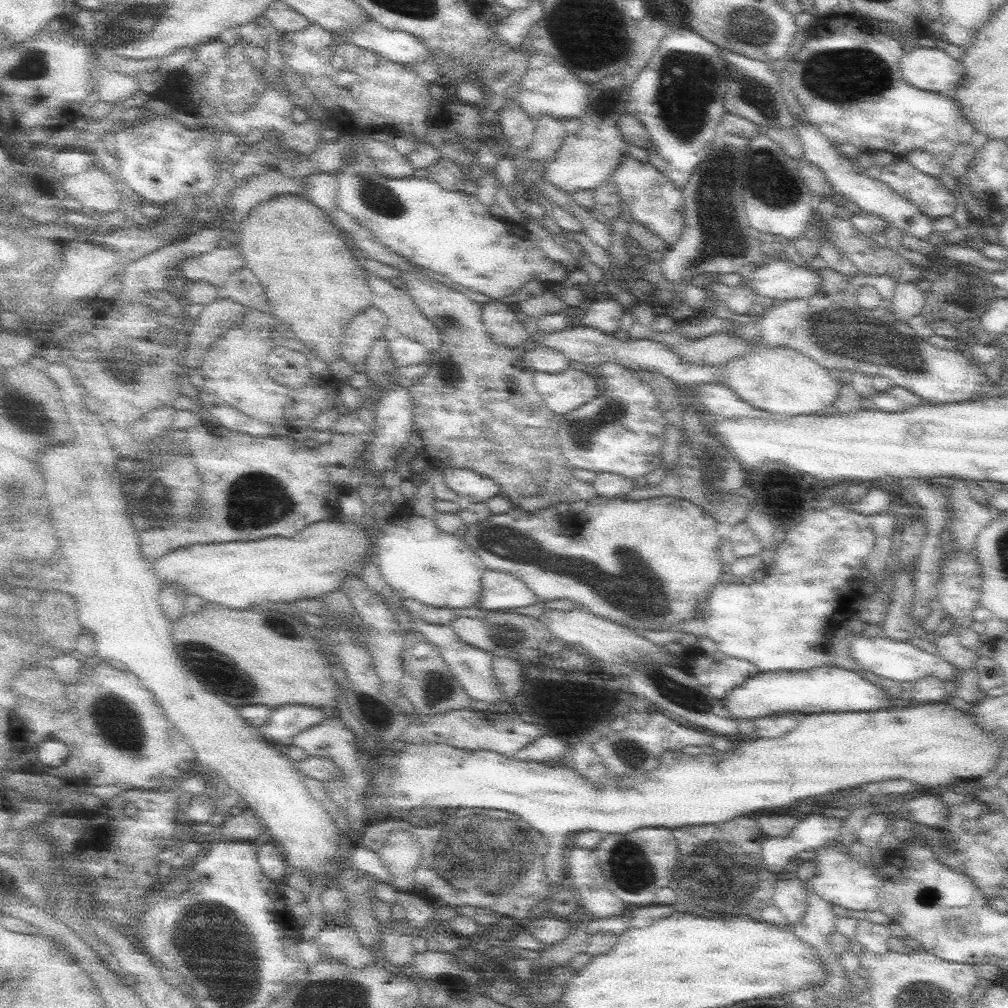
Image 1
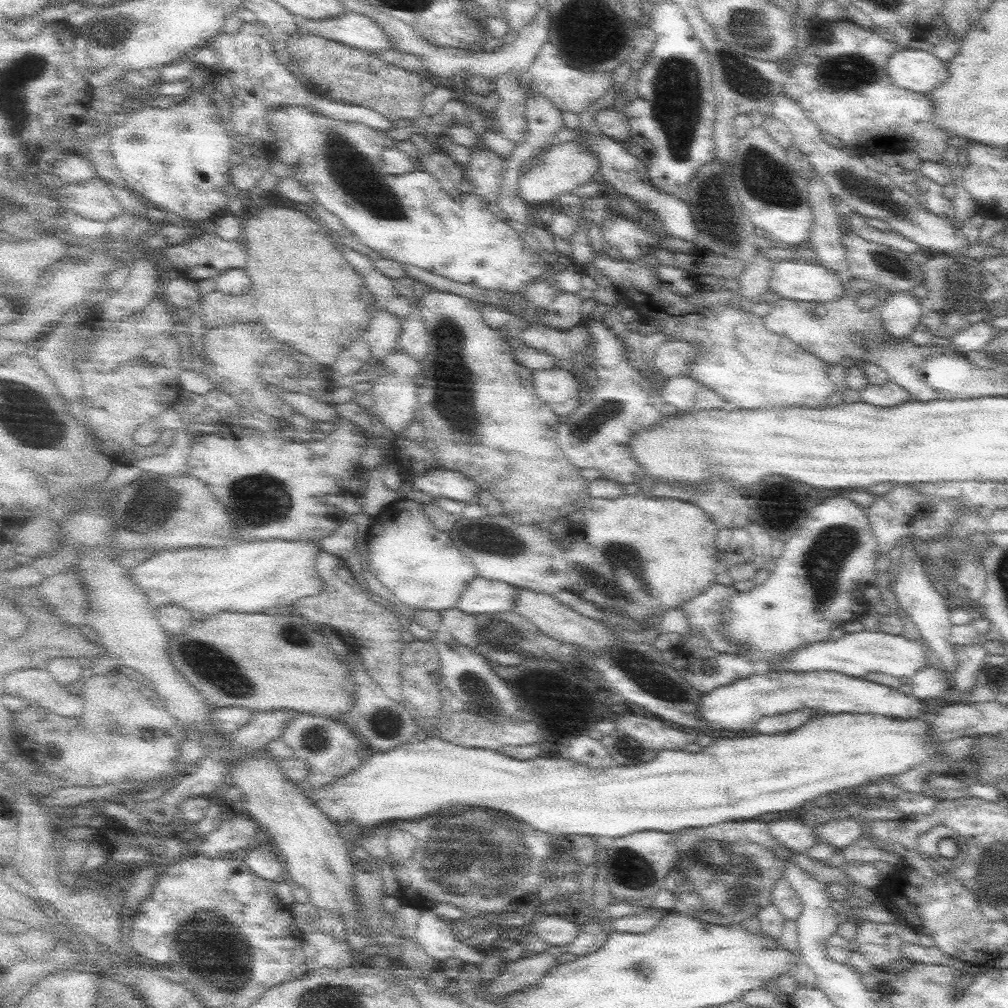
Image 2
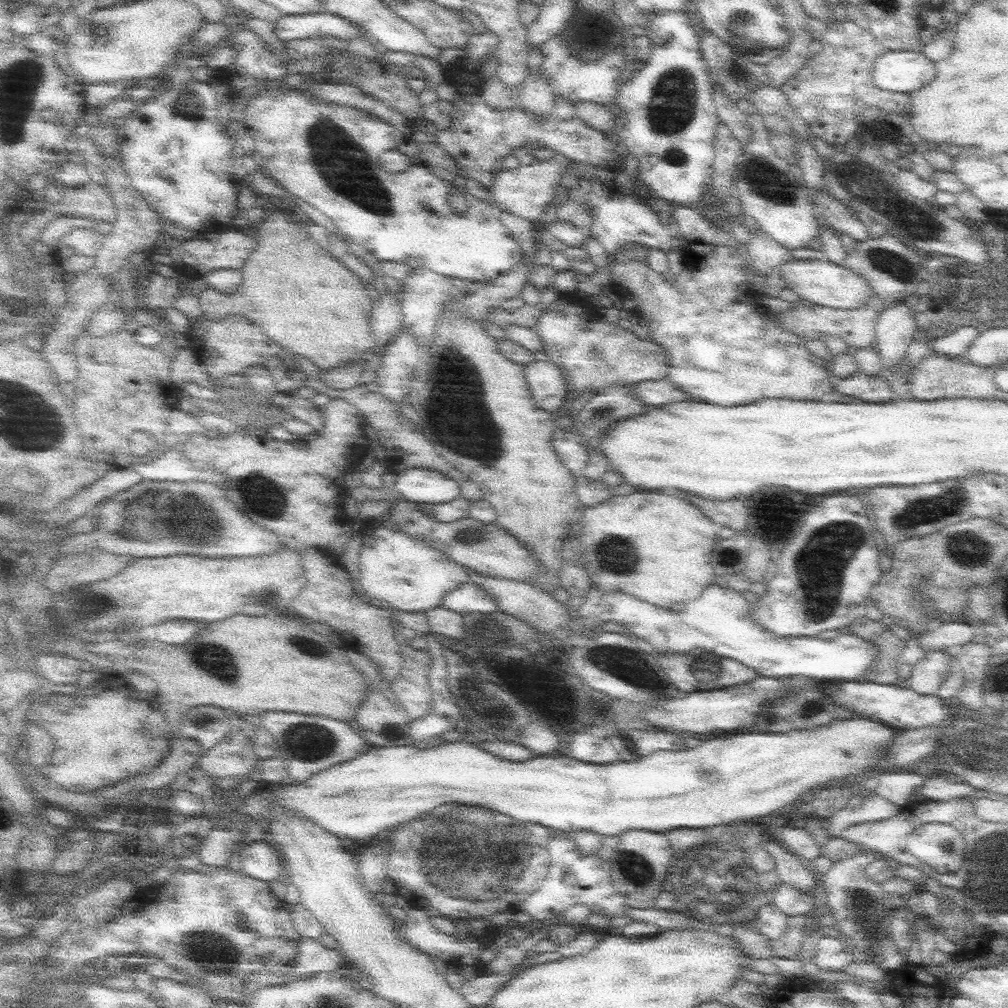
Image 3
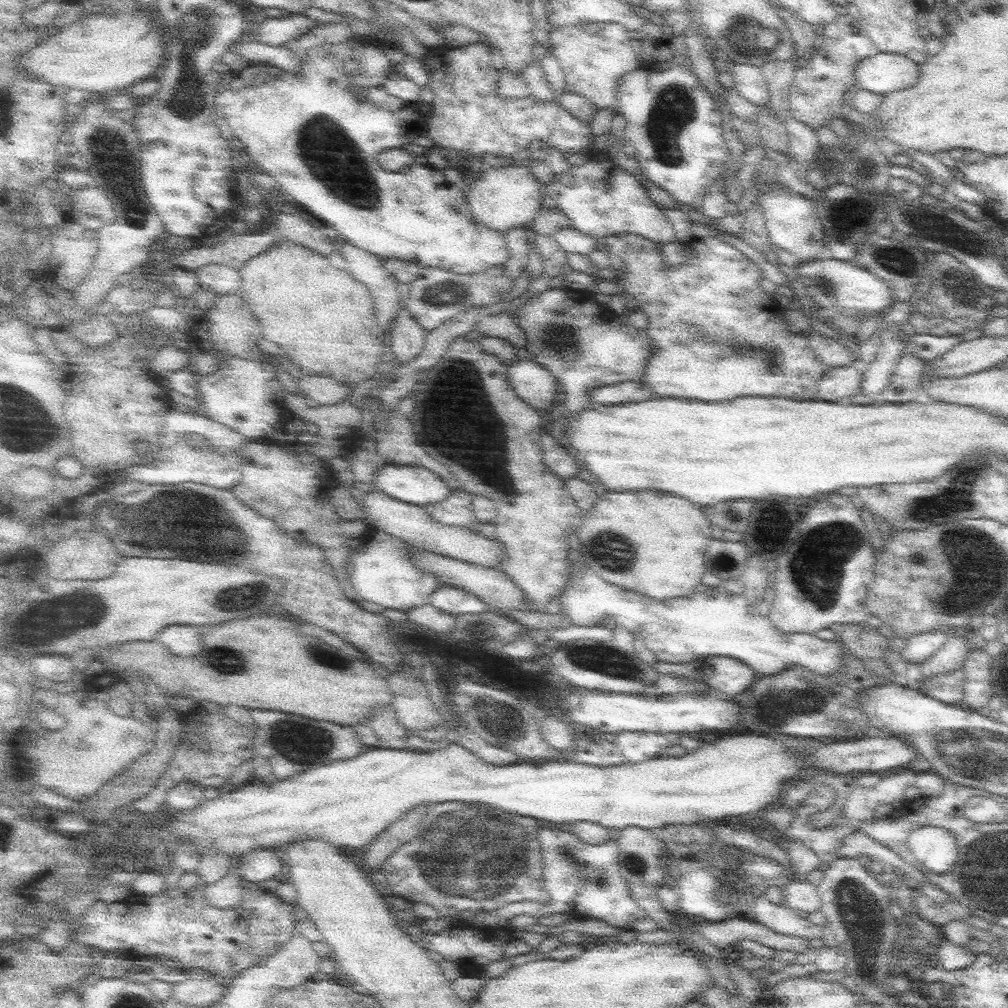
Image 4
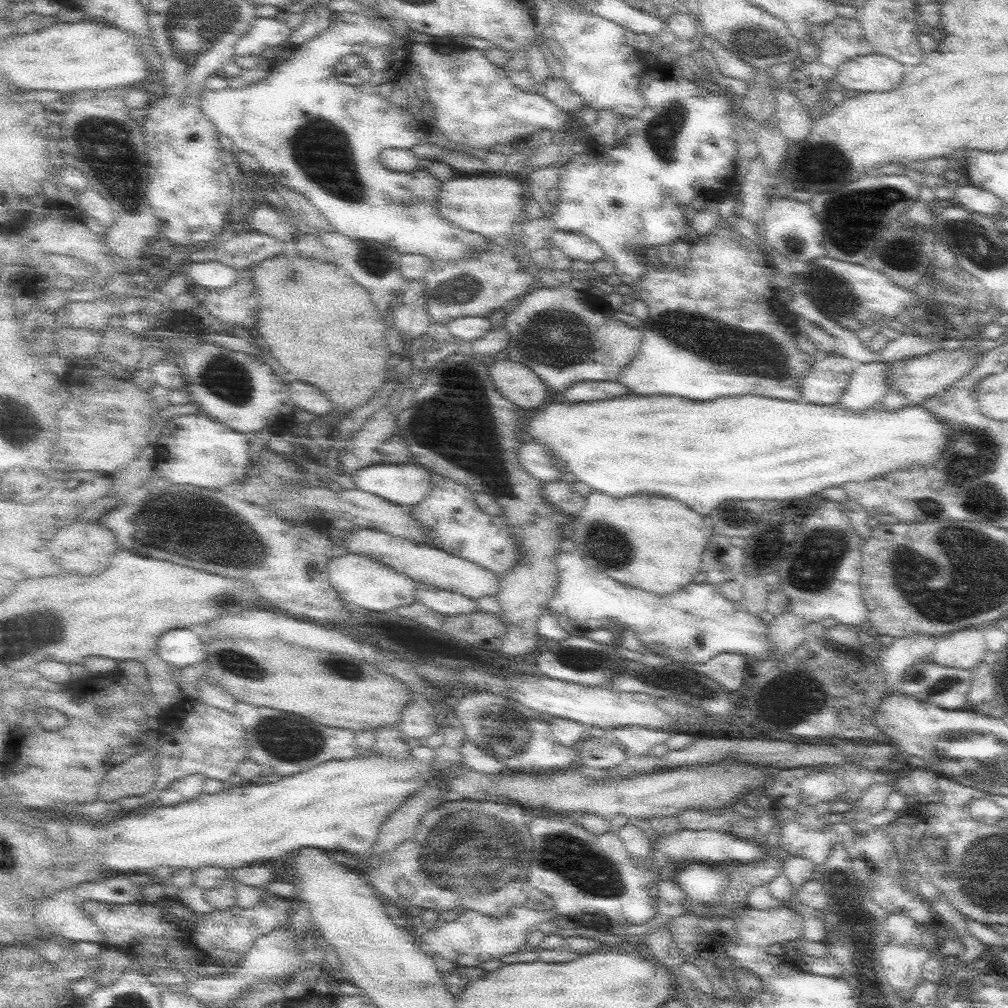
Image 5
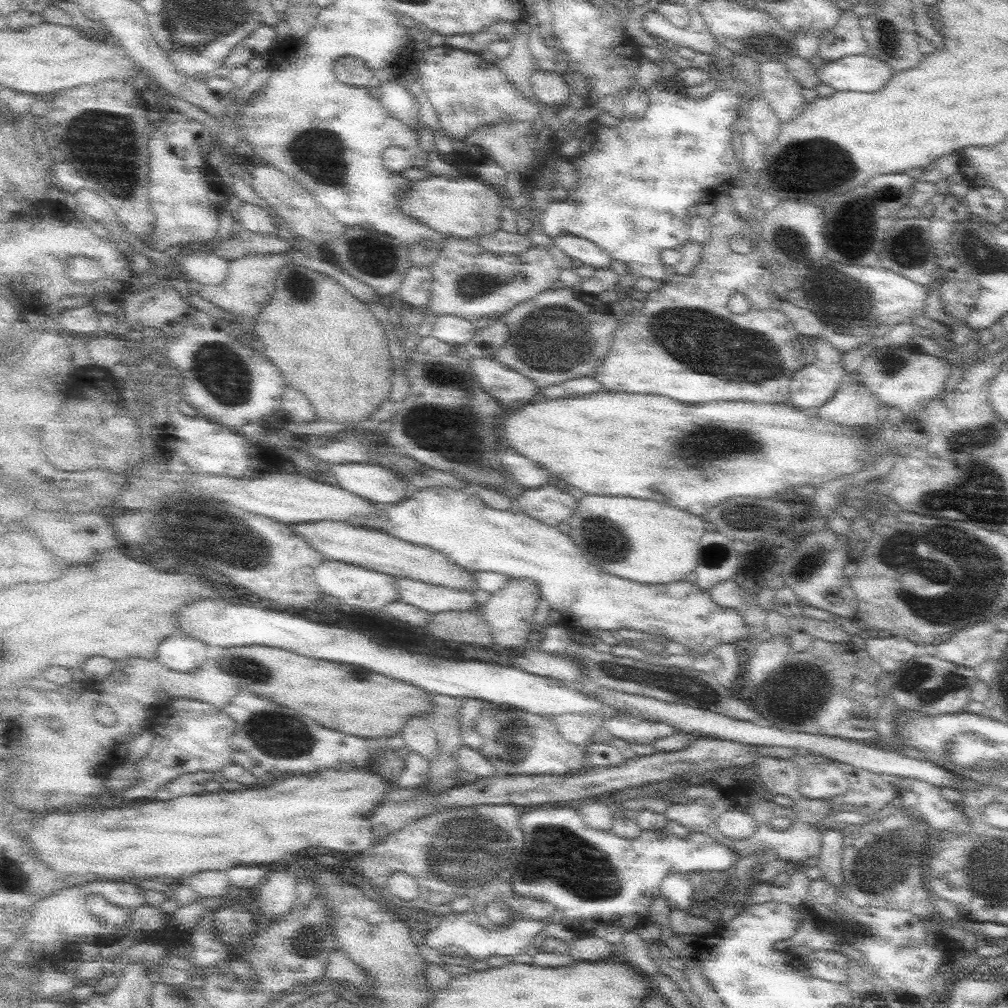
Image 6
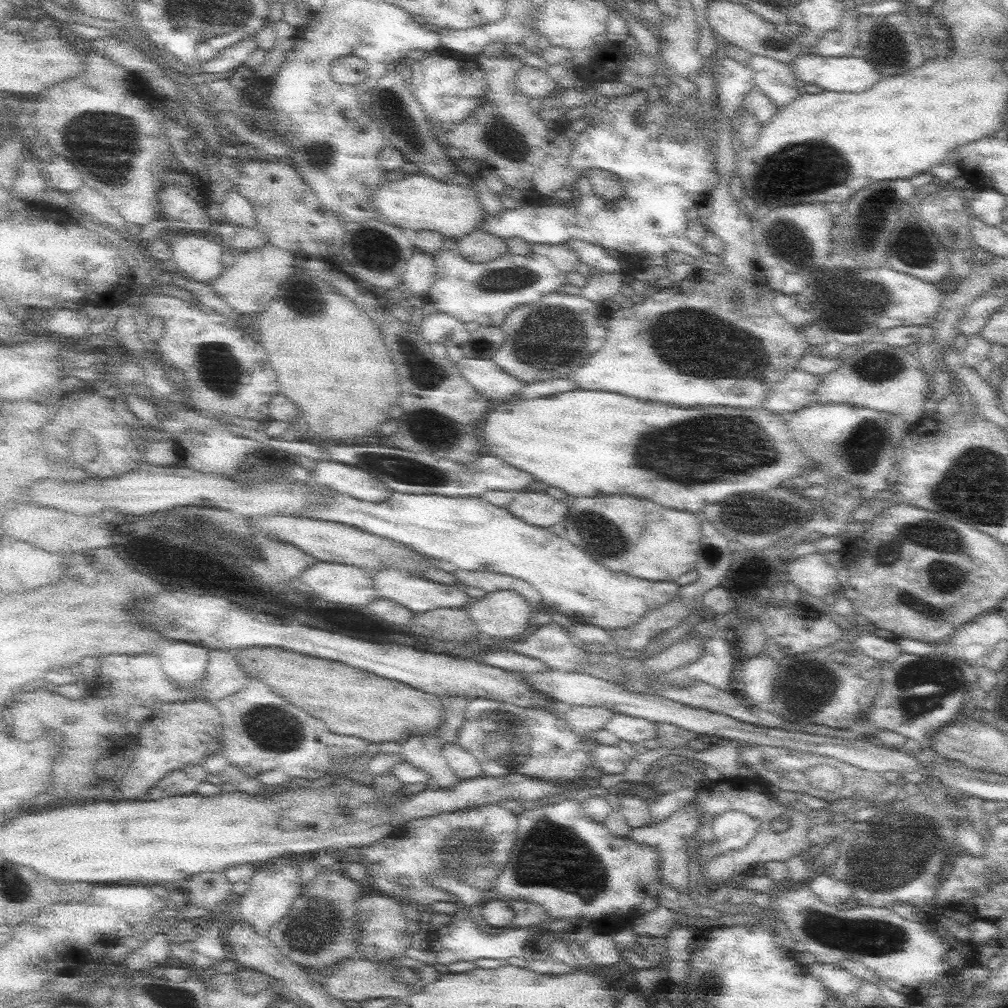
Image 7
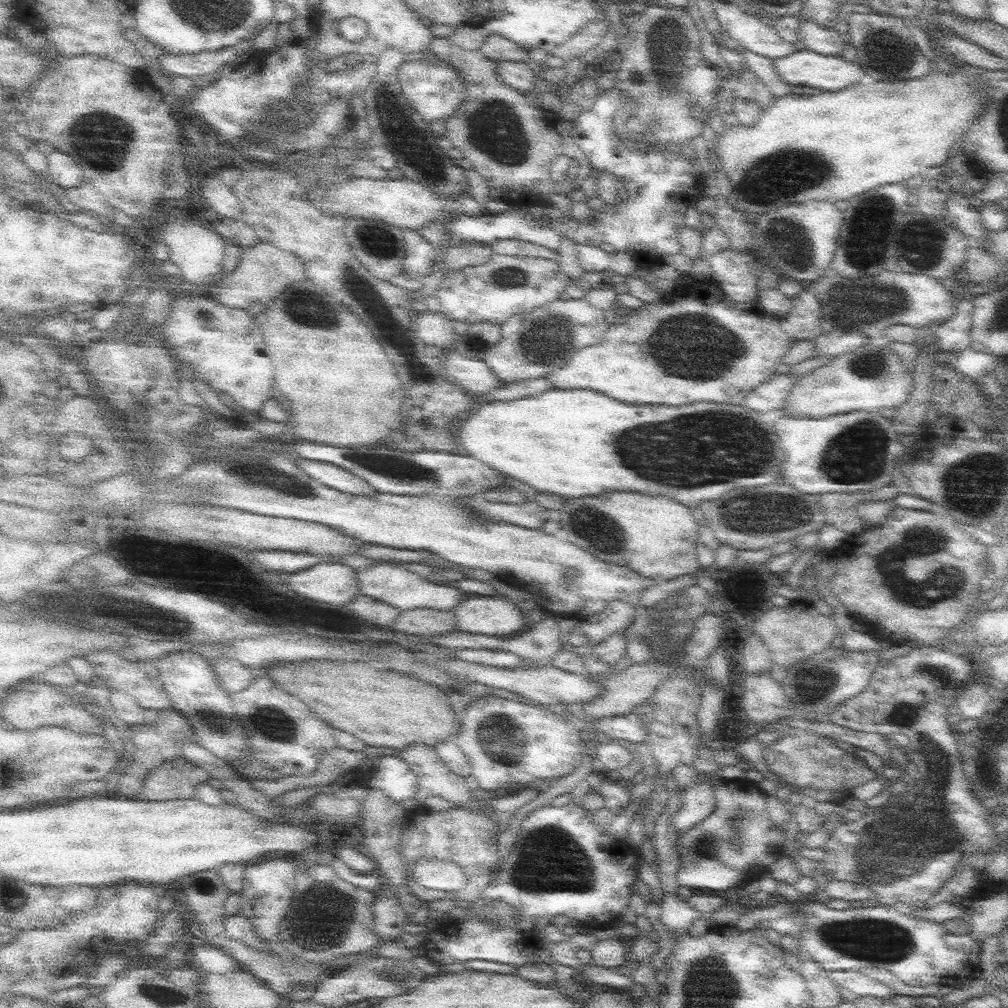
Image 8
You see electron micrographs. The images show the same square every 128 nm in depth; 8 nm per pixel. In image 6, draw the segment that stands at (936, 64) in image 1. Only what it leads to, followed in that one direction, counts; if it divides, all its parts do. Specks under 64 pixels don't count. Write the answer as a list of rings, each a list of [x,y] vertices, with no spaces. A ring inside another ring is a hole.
[[[865,53],[828,62],[815,70],[815,74],[822,86],[832,86],[836,91],[876,92],[894,72],[882,60]]]

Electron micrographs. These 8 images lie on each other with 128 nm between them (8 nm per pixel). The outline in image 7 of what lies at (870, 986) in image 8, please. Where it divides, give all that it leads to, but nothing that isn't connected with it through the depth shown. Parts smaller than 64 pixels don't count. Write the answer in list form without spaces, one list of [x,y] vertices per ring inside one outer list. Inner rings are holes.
[[[816,961],[811,965],[809,973],[818,978],[824,986],[836,993],[841,1000],[847,1001],[846,996],[854,995],[864,984],[862,978],[855,976],[852,972],[841,968],[839,965],[822,964]]]

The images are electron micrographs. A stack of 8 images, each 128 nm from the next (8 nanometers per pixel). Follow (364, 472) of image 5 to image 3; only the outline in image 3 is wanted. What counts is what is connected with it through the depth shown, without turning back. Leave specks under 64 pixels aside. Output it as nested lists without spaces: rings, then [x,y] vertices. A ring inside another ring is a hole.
[[[412,467],[395,473],[395,481],[391,486],[404,499],[419,505],[450,502],[461,494],[461,486],[454,478],[429,468]]]

